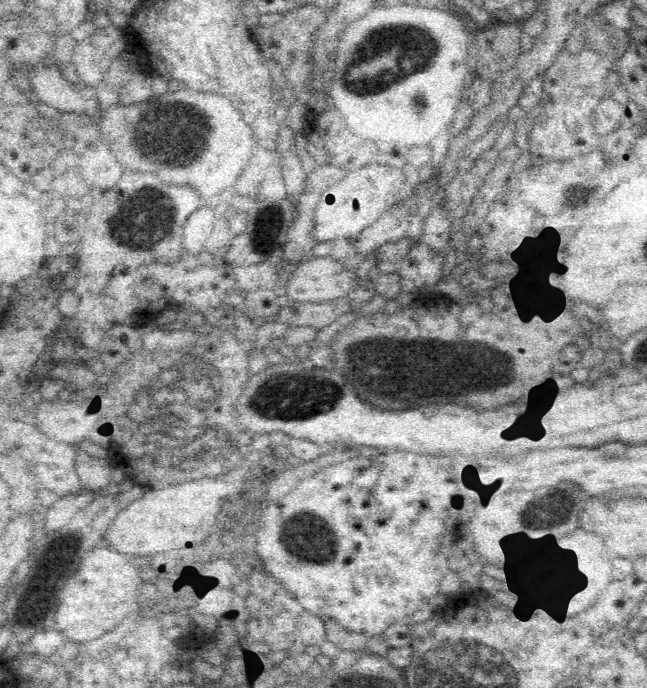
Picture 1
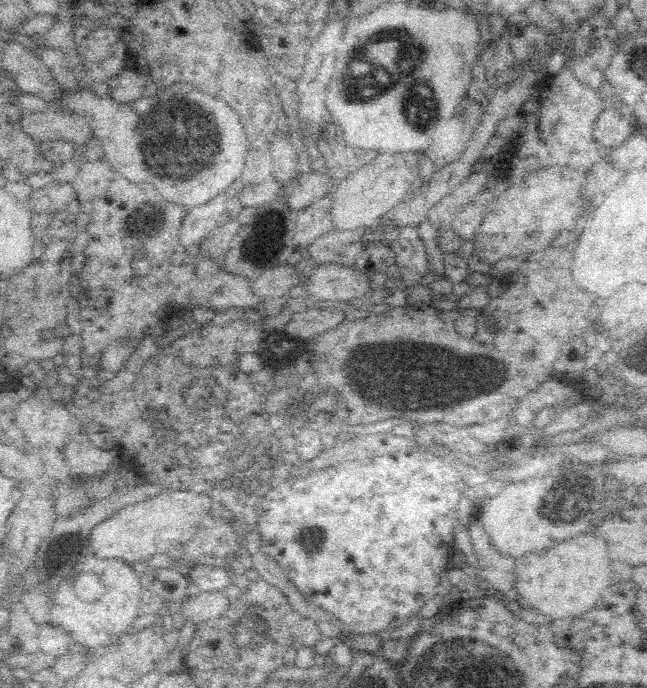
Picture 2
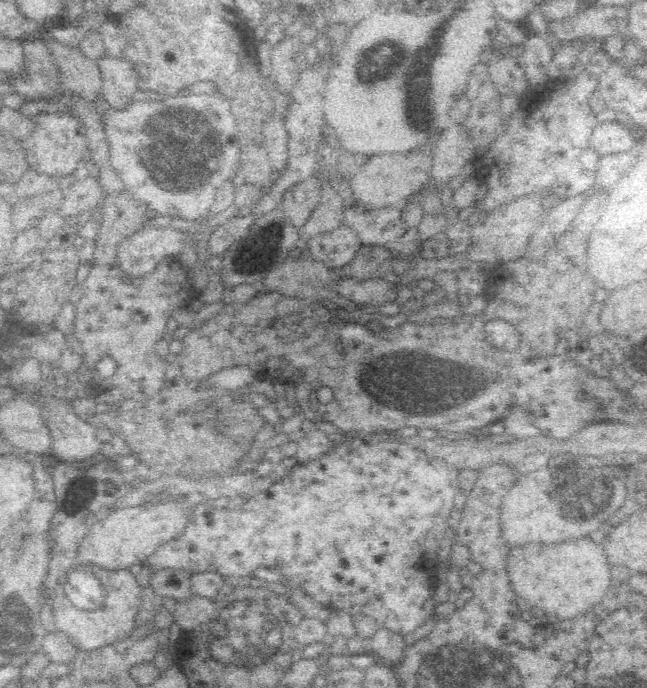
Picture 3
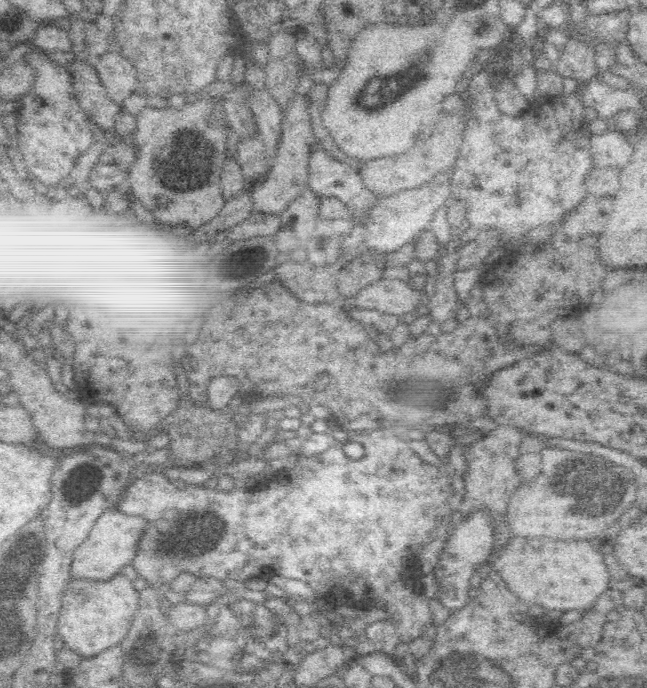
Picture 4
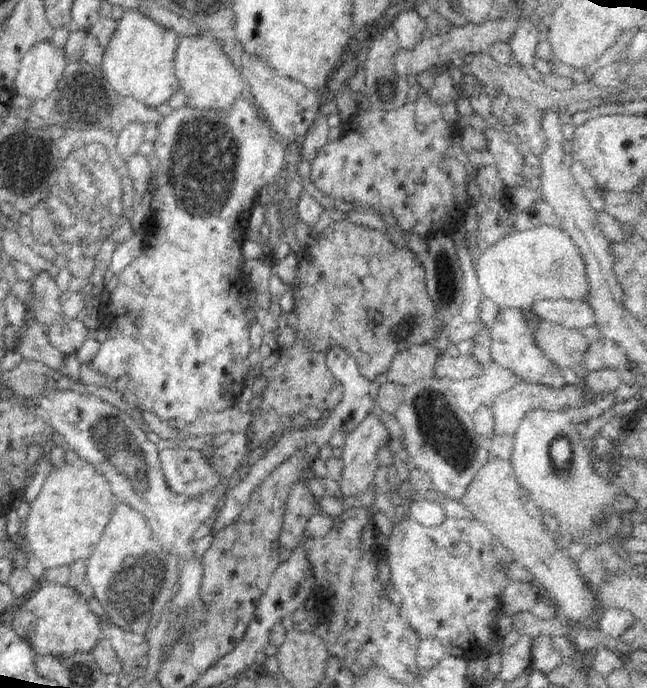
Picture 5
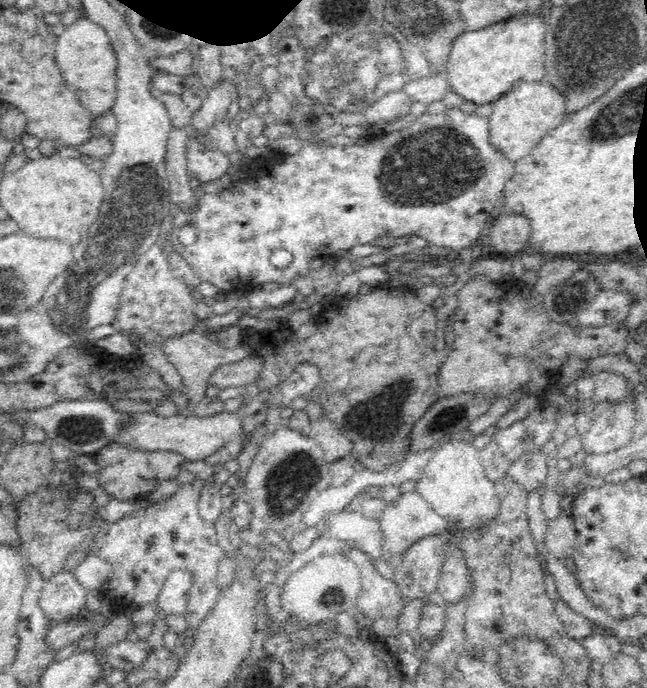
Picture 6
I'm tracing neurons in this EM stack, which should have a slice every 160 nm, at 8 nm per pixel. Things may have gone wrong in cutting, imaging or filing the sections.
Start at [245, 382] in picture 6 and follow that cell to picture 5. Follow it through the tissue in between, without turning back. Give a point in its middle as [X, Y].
[237, 567]

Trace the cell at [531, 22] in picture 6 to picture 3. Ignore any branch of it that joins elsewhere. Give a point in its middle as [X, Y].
[89, 631]

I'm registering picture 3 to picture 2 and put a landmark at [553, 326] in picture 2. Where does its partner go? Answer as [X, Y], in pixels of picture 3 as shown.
[553, 326]

